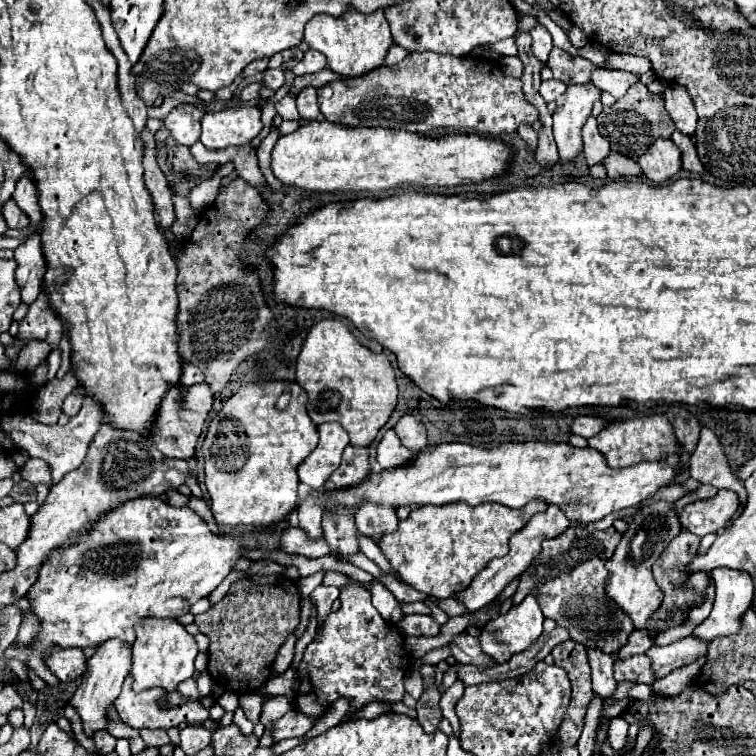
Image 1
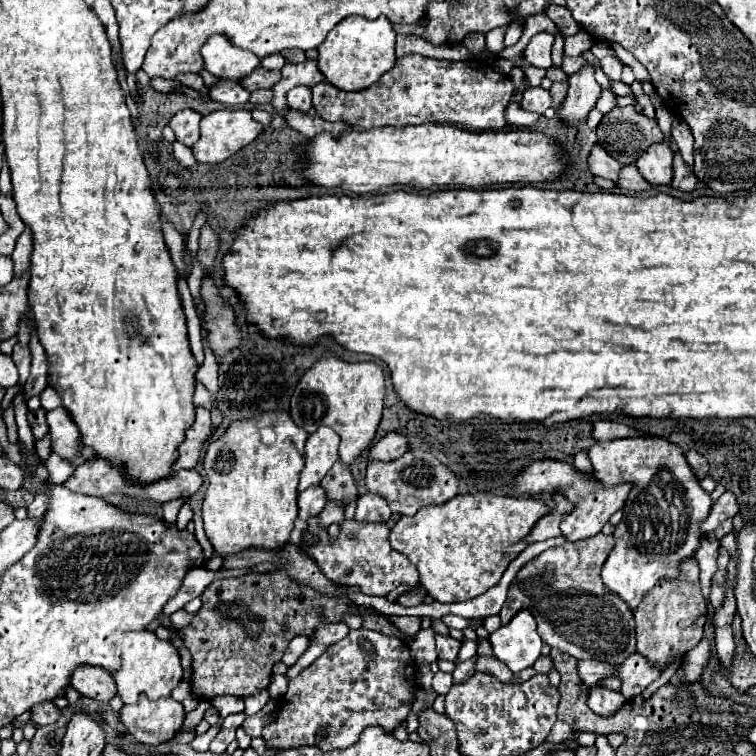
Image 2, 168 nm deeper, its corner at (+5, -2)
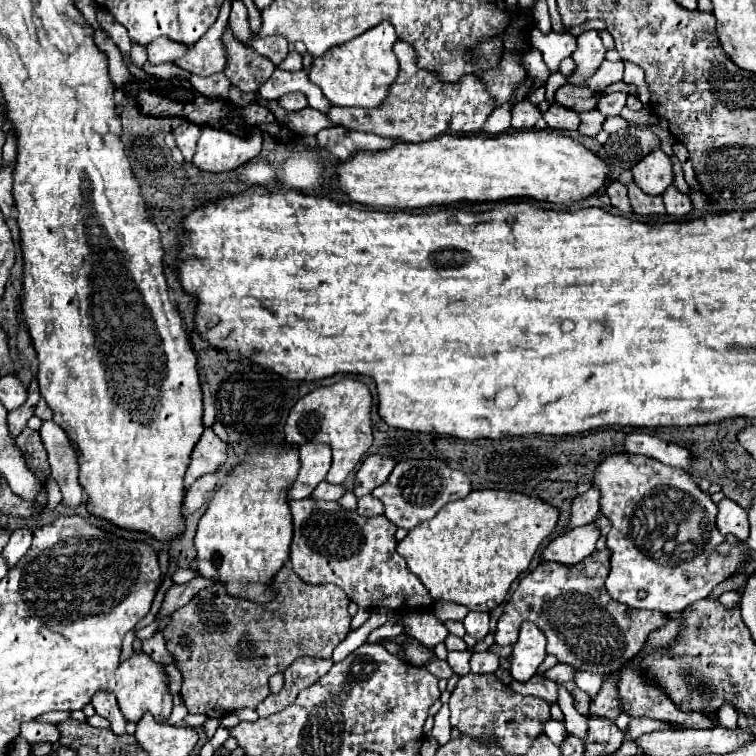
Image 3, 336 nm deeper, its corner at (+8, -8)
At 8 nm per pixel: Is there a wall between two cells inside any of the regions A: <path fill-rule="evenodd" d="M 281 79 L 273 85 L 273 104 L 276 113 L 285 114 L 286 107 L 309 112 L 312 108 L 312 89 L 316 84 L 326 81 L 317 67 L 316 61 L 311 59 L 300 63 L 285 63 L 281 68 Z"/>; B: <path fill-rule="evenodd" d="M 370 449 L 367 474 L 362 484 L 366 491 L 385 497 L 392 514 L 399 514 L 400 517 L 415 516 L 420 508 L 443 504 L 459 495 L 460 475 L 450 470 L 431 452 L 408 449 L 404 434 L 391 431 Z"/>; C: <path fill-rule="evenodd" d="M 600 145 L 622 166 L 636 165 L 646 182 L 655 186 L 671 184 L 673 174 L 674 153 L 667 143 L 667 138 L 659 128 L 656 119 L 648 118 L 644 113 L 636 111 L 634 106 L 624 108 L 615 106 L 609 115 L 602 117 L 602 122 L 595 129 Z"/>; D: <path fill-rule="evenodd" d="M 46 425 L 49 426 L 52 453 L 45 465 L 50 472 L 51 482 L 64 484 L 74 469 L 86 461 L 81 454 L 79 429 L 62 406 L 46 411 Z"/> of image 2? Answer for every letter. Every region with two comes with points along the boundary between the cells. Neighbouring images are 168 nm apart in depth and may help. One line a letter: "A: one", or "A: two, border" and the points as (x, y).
A: two, border (312, 88), (307, 85), (296, 85), (286, 94), (285, 99), (288, 104)
B: two, border (407, 448), (395, 460), (371, 461), (369, 463)
C: two, border (666, 140), (651, 144), (639, 156), (635, 162), (636, 164)
D: two, border (52, 453), (56, 453), (74, 468)

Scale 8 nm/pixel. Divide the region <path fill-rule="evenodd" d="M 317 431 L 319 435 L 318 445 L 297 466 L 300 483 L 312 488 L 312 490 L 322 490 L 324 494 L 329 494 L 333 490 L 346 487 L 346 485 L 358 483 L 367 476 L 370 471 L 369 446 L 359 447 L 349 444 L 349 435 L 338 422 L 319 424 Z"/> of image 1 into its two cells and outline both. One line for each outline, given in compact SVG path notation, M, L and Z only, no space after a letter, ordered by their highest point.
M326 422L317 425L318 445L297 466L299 482L312 488L322 490L330 475L341 464L342 454L349 444L349 435L338 422Z
M348 444L342 454L341 464L330 479L324 484L322 489L324 494L329 494L333 490L344 488L361 481L370 471L368 463L369 446L352 446Z

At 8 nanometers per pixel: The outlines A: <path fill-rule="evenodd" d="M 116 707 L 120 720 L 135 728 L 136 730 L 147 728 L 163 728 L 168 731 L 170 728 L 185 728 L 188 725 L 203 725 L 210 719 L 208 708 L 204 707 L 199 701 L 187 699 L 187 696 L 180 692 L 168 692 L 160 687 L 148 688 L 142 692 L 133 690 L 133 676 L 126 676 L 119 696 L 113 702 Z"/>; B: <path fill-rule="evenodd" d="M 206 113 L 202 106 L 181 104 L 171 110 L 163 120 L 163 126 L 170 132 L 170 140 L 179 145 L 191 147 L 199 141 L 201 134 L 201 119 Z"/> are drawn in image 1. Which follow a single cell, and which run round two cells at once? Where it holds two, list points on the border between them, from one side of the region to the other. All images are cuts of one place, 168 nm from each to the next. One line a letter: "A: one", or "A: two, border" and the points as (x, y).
A: one
B: one

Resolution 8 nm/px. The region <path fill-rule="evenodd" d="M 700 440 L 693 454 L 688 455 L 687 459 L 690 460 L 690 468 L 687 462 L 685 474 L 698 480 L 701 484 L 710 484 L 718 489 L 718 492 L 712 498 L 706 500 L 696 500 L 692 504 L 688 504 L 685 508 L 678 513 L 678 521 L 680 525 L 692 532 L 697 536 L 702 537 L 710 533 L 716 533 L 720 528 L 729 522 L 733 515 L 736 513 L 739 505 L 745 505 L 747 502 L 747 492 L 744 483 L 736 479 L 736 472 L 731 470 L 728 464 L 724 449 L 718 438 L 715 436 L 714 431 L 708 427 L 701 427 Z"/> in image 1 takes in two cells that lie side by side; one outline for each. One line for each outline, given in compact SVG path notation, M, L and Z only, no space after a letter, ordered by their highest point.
M701 427L700 440L693 454L688 455L685 474L698 480L701 484L710 484L717 489L734 490L738 494L741 505L747 502L747 492L744 483L736 479L736 472L731 470L724 449L714 431Z
M718 489L712 498L696 500L678 513L680 525L697 536L716 533L729 522L741 505L734 490Z

